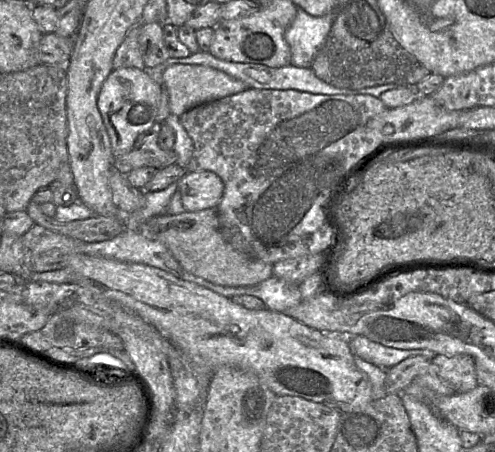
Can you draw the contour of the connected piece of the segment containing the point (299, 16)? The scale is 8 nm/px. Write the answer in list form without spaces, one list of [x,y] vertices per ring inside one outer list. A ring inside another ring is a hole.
[[[297,9],[294,20],[285,31],[285,40],[291,53],[290,65],[310,67],[329,34],[335,15],[336,10],[313,16]]]

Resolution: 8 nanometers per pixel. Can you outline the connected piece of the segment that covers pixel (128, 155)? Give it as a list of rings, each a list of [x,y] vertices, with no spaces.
[[[155,121],[148,130],[139,135],[129,151],[114,156],[114,169],[127,175],[130,171],[144,166],[159,169],[176,163],[176,151],[164,150],[159,146],[160,130],[160,122]]]

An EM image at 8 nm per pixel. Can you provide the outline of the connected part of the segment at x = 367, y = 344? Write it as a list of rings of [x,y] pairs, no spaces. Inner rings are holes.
[[[354,336],[350,342],[350,348],[356,357],[361,358],[384,370],[388,370],[404,359],[422,355],[432,360],[435,353],[420,349],[396,349],[374,342],[365,336]]]

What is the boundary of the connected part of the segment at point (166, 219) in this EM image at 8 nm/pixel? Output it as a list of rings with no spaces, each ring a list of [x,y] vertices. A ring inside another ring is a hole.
[[[216,208],[158,215],[138,223],[133,231],[161,242],[186,271],[214,284],[230,287],[252,286],[273,276],[272,264],[236,250],[224,239]]]

